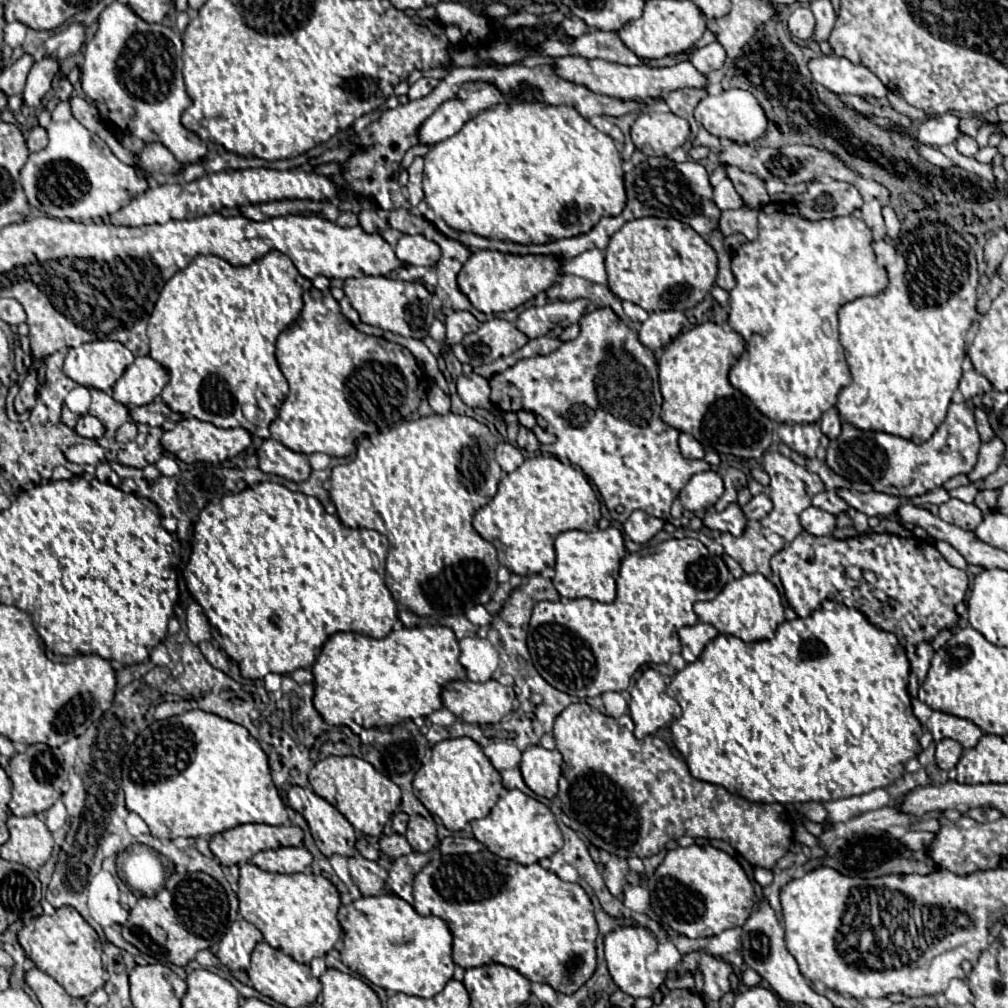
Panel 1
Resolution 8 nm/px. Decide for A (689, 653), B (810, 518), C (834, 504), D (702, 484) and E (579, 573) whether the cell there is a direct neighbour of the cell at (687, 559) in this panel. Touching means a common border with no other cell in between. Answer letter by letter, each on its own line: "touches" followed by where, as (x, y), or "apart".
A: touches (678, 634)
B: apart
C: apart
D: apart
E: touches (599, 600)

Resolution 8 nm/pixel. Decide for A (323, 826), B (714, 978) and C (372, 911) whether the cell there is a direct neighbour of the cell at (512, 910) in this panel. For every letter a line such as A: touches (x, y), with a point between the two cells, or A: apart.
A: apart
B: apart
C: touches (445, 924)

